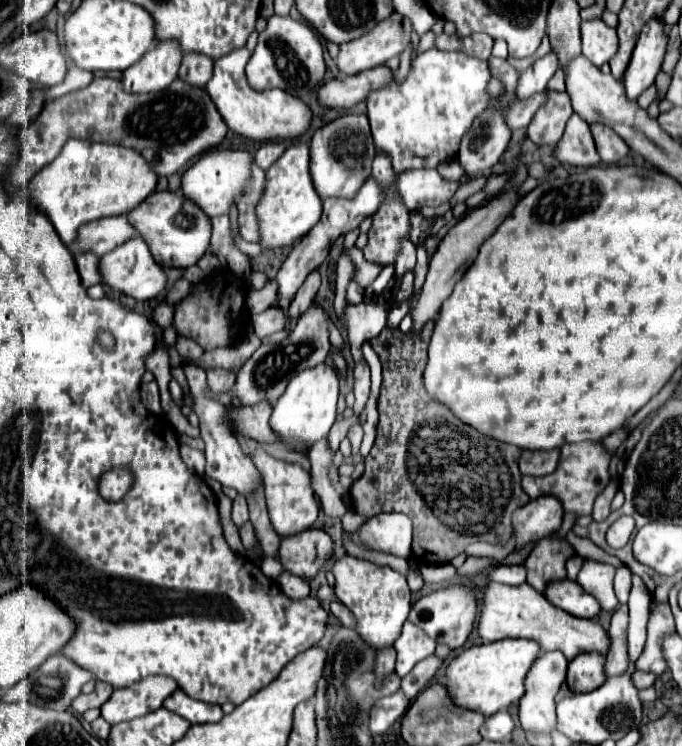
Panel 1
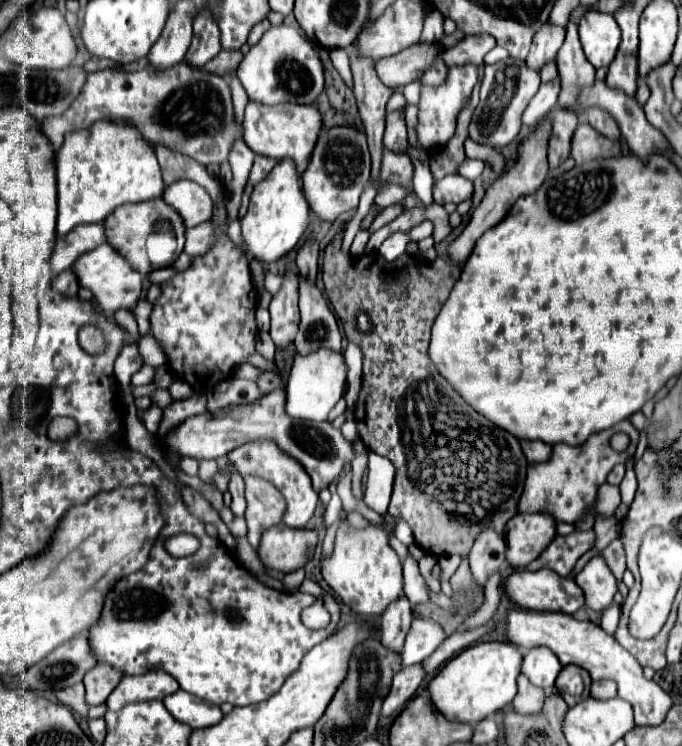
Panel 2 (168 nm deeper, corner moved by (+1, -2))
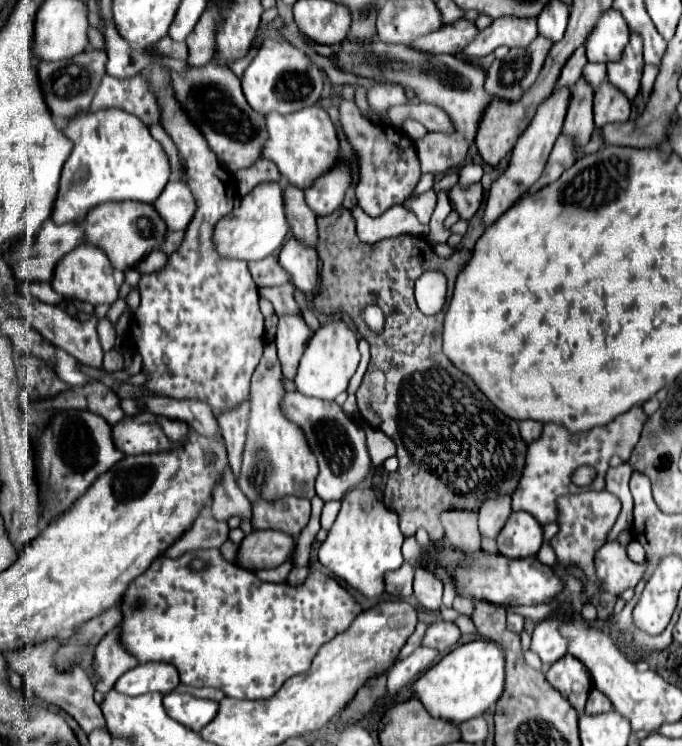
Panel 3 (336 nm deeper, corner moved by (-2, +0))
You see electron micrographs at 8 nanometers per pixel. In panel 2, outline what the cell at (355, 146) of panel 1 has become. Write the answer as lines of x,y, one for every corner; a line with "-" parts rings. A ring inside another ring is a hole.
333,127
321,133
307,171
303,173
303,195
309,201
309,209
323,221
335,221
341,213
359,205
363,187
371,179
371,157
367,149
365,133
355,127

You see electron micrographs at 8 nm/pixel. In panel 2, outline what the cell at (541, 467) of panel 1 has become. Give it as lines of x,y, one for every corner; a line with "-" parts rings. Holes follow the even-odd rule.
523,439
523,441
521,441
521,447
523,447
523,453
525,453
525,457
527,457
529,463
547,461
549,455
551,455
551,445
545,445
543,441

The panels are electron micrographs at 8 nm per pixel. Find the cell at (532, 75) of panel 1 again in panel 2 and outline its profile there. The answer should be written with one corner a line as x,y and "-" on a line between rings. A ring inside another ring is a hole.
545,21
533,37
533,45
527,55
527,65
539,71
547,61
557,57
557,51
563,45
563,39
565,39
565,27

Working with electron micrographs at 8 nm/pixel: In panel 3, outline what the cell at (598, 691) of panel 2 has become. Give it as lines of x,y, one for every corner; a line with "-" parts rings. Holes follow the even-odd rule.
596,687
590,691
588,695
588,703
586,703
586,713
606,713
612,709
612,703
608,701
608,697
598,691

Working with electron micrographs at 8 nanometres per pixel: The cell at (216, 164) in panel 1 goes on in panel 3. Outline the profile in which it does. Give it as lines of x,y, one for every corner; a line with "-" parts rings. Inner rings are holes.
170,179
154,205
166,221
168,231
184,231
196,213
196,199
186,181

